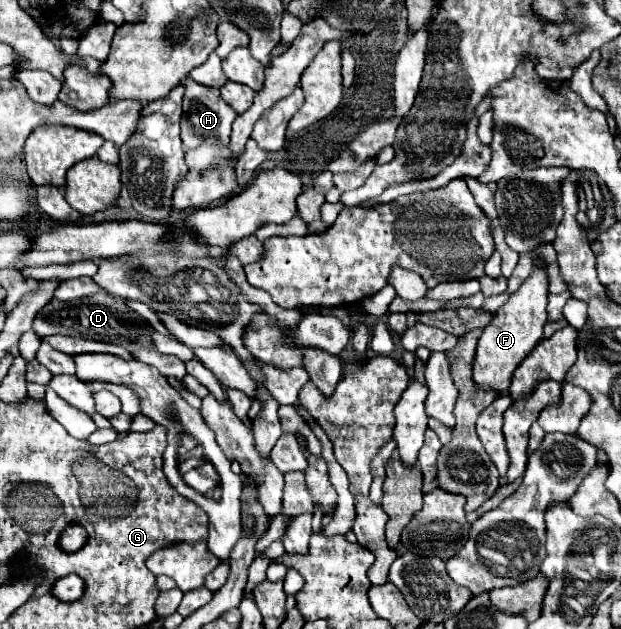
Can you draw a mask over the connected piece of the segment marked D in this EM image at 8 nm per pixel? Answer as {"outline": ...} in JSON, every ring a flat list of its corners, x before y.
{"outline":[[100,291,92,297,86,299,76,299,76,301,56,301,48,303,38,317,34,319,34,333,48,337,48,335,76,335,82,339,92,339,92,341,104,341,104,343,116,343,124,345,126,349,134,351,138,345,144,349,152,349,152,337,148,337,148,321,134,313,124,297,110,295,108,291]]}

